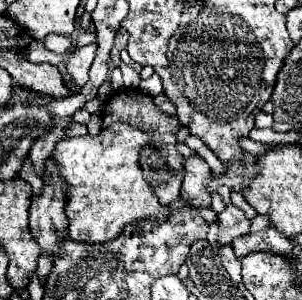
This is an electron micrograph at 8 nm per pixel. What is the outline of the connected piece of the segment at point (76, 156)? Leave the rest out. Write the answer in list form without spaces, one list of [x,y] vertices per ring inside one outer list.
[[[113,123],[99,135],[65,137],[57,143],[53,159],[61,165],[61,175],[67,181],[67,217],[69,237],[83,243],[107,243],[123,233],[123,229],[143,217],[171,207],[159,203],[153,187],[143,179],[139,165],[141,149],[151,141],[151,135],[125,123]]]

